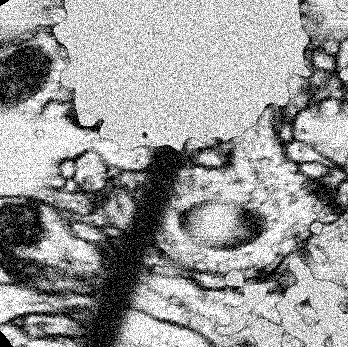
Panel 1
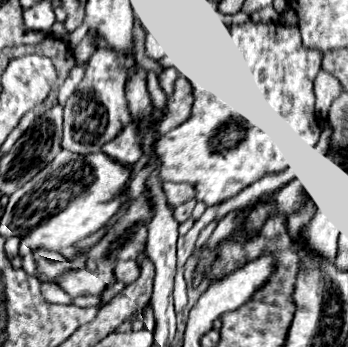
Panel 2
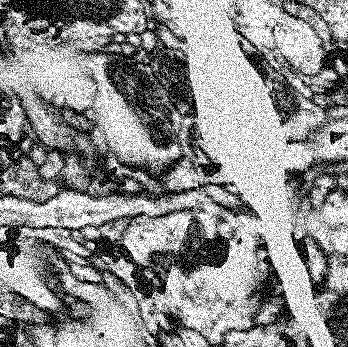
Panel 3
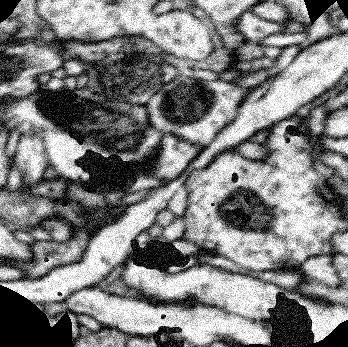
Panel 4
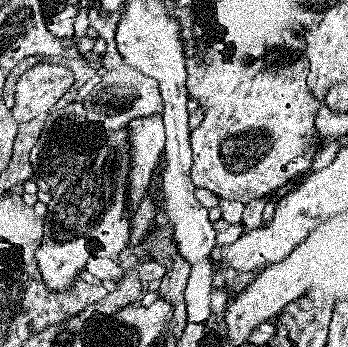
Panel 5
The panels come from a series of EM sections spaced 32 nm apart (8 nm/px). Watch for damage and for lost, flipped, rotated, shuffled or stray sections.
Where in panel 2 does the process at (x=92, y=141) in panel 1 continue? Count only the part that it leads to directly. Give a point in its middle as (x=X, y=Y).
(x=65, y=201)

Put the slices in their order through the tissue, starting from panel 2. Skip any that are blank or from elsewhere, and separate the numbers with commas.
2, 3, 4, 5, 1

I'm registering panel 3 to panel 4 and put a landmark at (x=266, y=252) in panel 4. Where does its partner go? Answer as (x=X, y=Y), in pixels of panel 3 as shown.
(x=170, y=295)

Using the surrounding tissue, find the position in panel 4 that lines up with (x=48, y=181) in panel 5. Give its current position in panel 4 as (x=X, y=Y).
(x=91, y=82)

